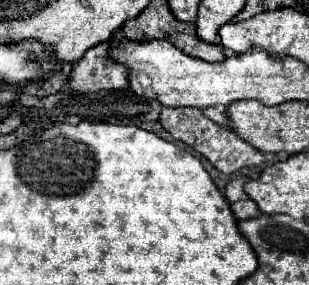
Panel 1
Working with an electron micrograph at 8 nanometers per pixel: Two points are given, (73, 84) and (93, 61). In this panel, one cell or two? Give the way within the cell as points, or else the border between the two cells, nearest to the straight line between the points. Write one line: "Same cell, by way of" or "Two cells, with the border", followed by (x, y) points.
Same cell, by way of (82, 73)

